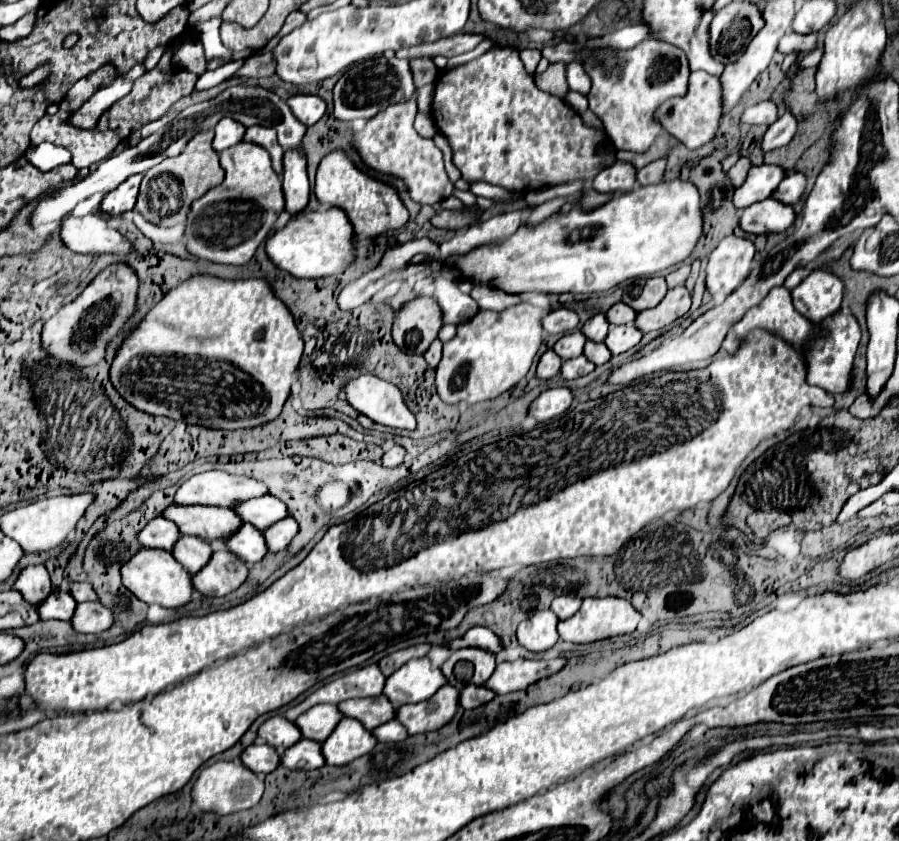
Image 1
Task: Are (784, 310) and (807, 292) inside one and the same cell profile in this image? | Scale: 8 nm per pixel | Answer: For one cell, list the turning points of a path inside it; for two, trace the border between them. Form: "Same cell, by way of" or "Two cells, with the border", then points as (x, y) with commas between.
Two cells, with the border (791, 291), (795, 310), (798, 310), (799, 314), (816, 323), (821, 323), (825, 318), (838, 312), (840, 307), (843, 306)

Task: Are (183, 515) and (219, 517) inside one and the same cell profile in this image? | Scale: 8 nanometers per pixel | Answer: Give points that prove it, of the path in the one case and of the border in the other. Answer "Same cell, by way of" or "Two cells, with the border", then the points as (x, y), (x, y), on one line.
Same cell, by way of (201, 512)

